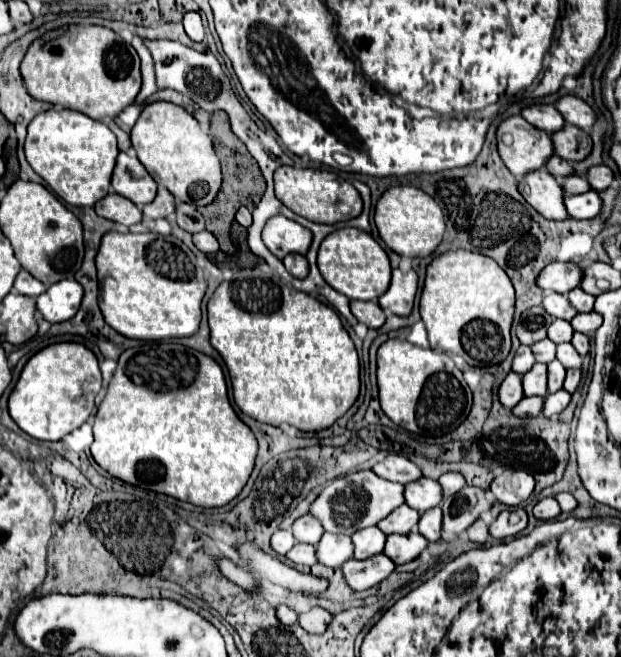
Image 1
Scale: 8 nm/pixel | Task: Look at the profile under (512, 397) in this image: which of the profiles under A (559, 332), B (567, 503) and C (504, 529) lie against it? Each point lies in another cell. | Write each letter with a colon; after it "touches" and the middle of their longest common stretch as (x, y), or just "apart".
A: apart
B: apart
C: apart

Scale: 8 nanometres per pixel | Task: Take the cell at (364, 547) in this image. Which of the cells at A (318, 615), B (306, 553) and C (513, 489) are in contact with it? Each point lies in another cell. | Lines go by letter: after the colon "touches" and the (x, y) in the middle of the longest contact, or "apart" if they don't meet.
A: apart
B: apart
C: apart

